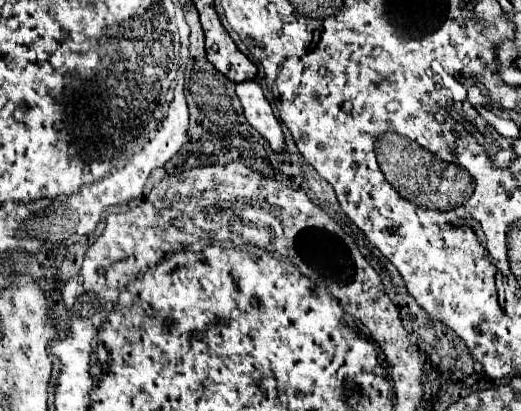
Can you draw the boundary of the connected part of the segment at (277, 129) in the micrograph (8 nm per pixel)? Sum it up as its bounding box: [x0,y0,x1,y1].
[235,81,285,153]

